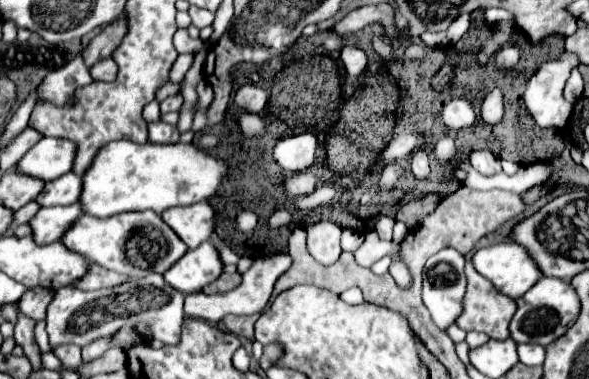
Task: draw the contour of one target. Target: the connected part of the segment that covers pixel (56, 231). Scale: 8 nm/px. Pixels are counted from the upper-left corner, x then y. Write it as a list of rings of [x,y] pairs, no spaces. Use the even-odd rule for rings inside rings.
[[[73,203],[69,207],[39,209],[35,213],[35,217],[29,221],[31,235],[35,237],[35,243],[47,245],[47,243],[59,241],[61,235],[67,231],[67,227],[71,227],[79,215],[83,215],[79,203]]]

